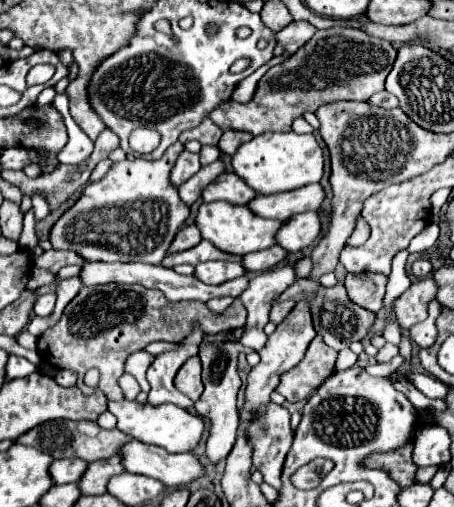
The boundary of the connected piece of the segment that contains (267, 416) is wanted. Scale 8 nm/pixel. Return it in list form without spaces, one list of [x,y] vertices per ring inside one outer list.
[[[268,404],[266,412],[248,424],[248,438],[254,446],[254,468],[262,472],[266,484],[280,490],[280,472],[294,438],[288,410],[278,404]]]

